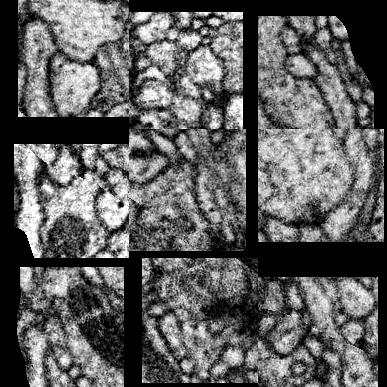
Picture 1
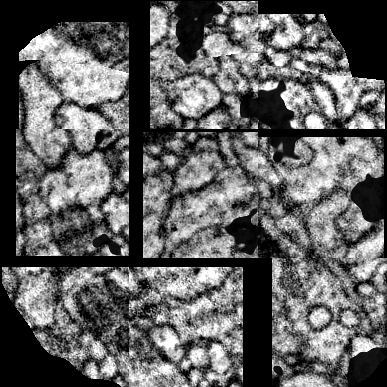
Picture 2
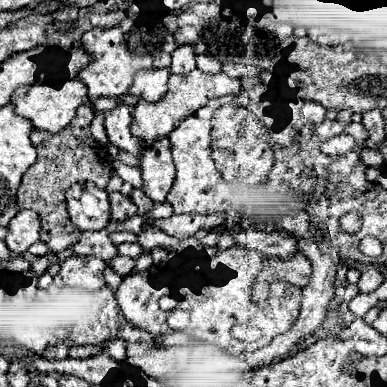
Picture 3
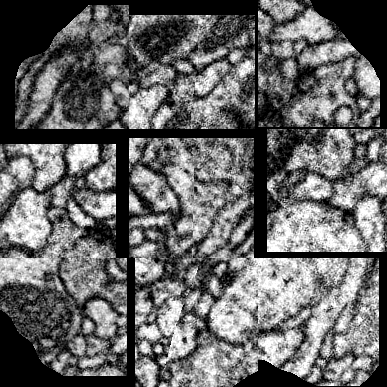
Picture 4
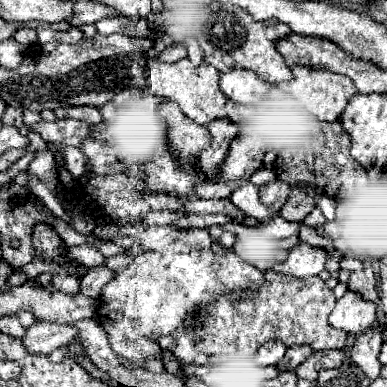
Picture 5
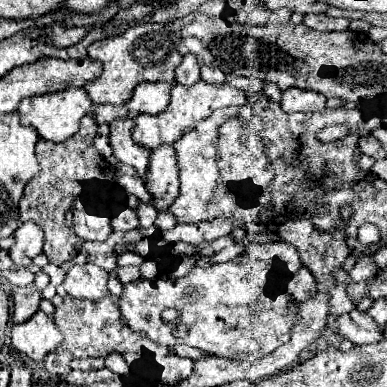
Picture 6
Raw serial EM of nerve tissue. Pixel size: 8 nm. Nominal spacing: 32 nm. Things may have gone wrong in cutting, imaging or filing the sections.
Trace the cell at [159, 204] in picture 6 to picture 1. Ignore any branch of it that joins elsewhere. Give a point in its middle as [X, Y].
[140, 169]

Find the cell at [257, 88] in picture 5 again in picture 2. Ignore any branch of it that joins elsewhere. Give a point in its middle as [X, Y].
[120, 213]

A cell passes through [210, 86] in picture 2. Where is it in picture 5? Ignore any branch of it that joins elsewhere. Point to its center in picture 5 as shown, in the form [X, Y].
[300, 205]

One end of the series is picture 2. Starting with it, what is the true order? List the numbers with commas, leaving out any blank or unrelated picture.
2, 3, 6, 4, 1, 5

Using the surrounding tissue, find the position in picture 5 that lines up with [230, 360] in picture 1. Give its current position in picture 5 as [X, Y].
[36, 158]

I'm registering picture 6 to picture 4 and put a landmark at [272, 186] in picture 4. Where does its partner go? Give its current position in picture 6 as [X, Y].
[255, 231]

